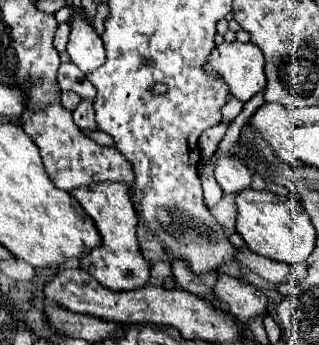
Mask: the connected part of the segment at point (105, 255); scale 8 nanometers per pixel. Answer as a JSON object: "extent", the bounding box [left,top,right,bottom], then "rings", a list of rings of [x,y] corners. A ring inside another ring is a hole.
{"extent":[69,182,151,290],"rings":[[[101,182],[95,186],[81,186],[79,190],[69,192],[95,222],[95,228],[101,236],[101,244],[83,256],[81,268],[87,270],[95,280],[109,290],[135,290],[147,286],[151,266],[141,256],[139,242],[135,236],[137,216],[129,198],[129,186],[123,182]]]}

